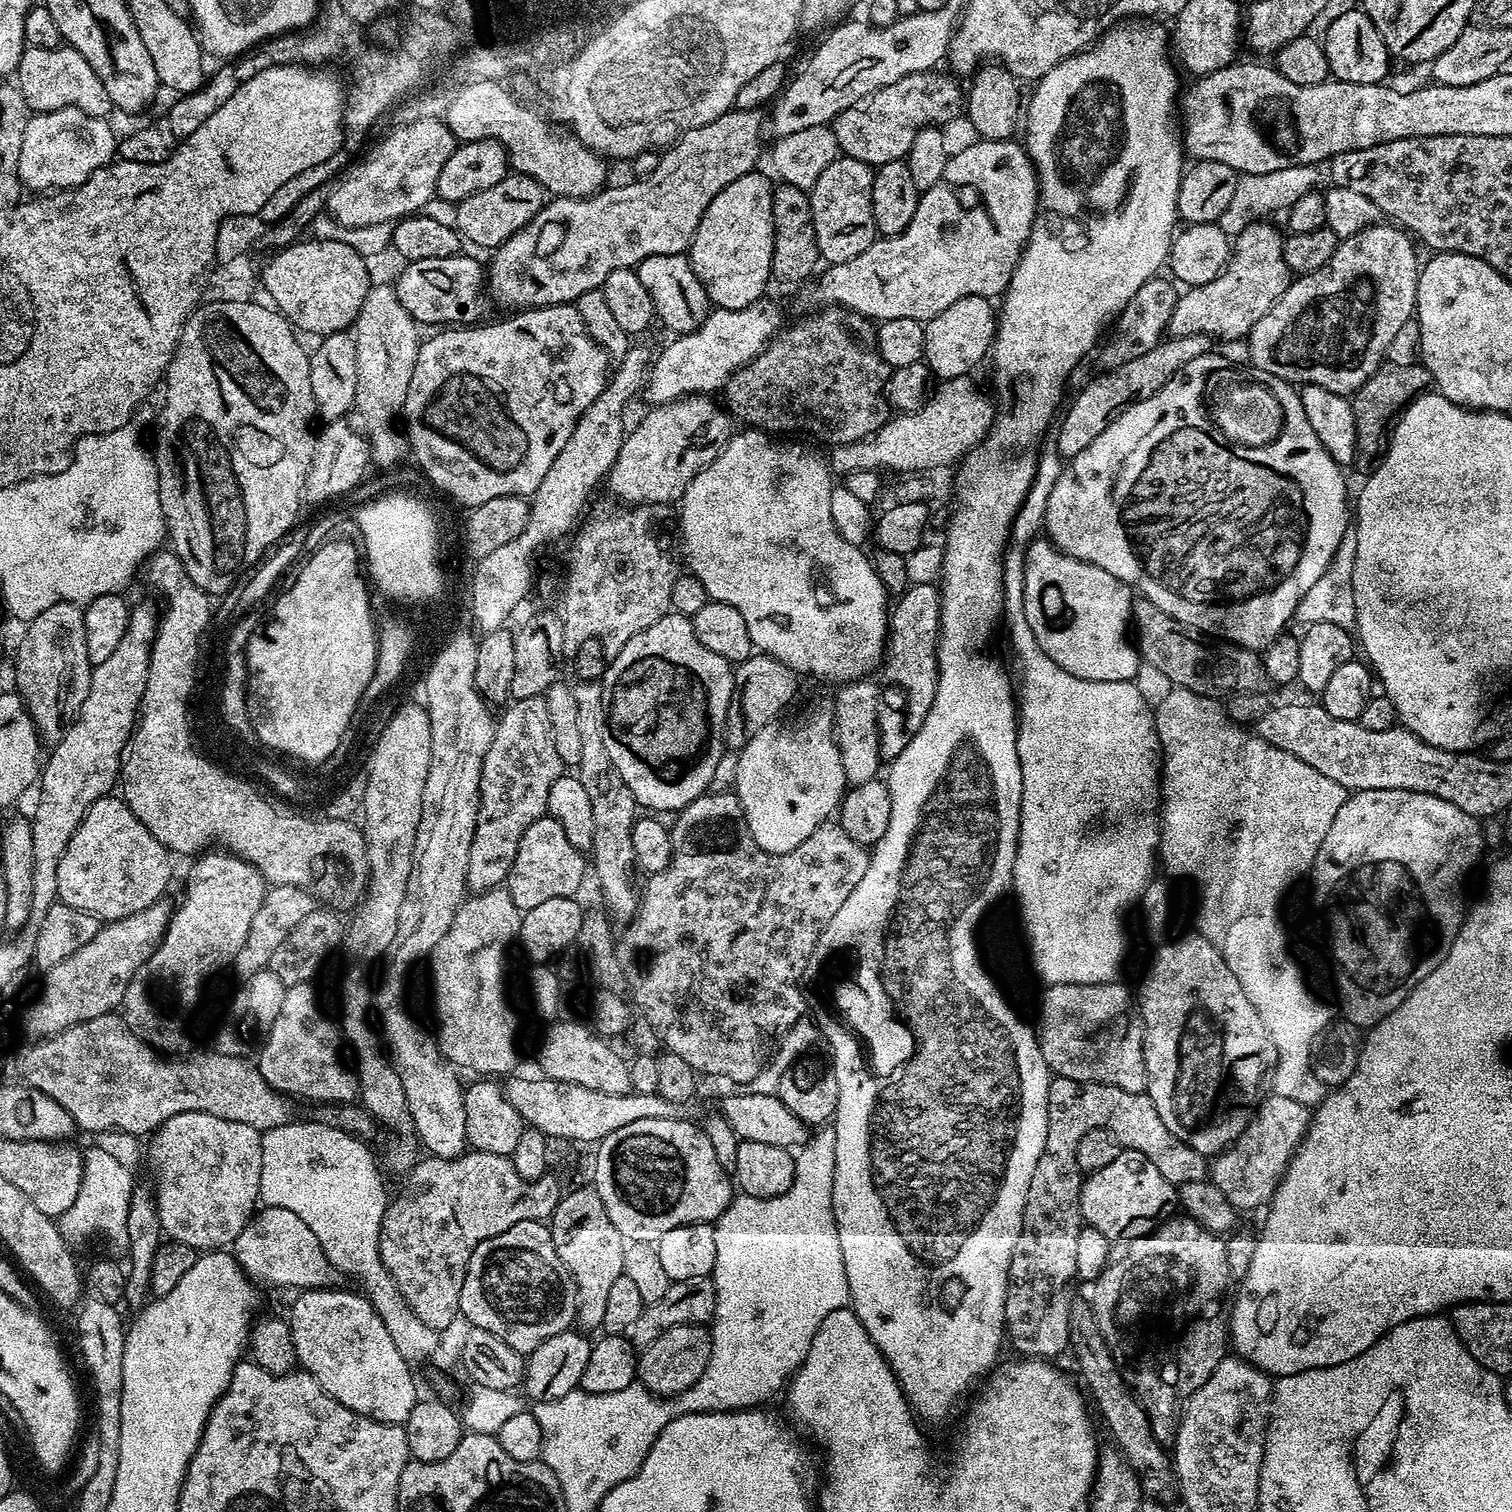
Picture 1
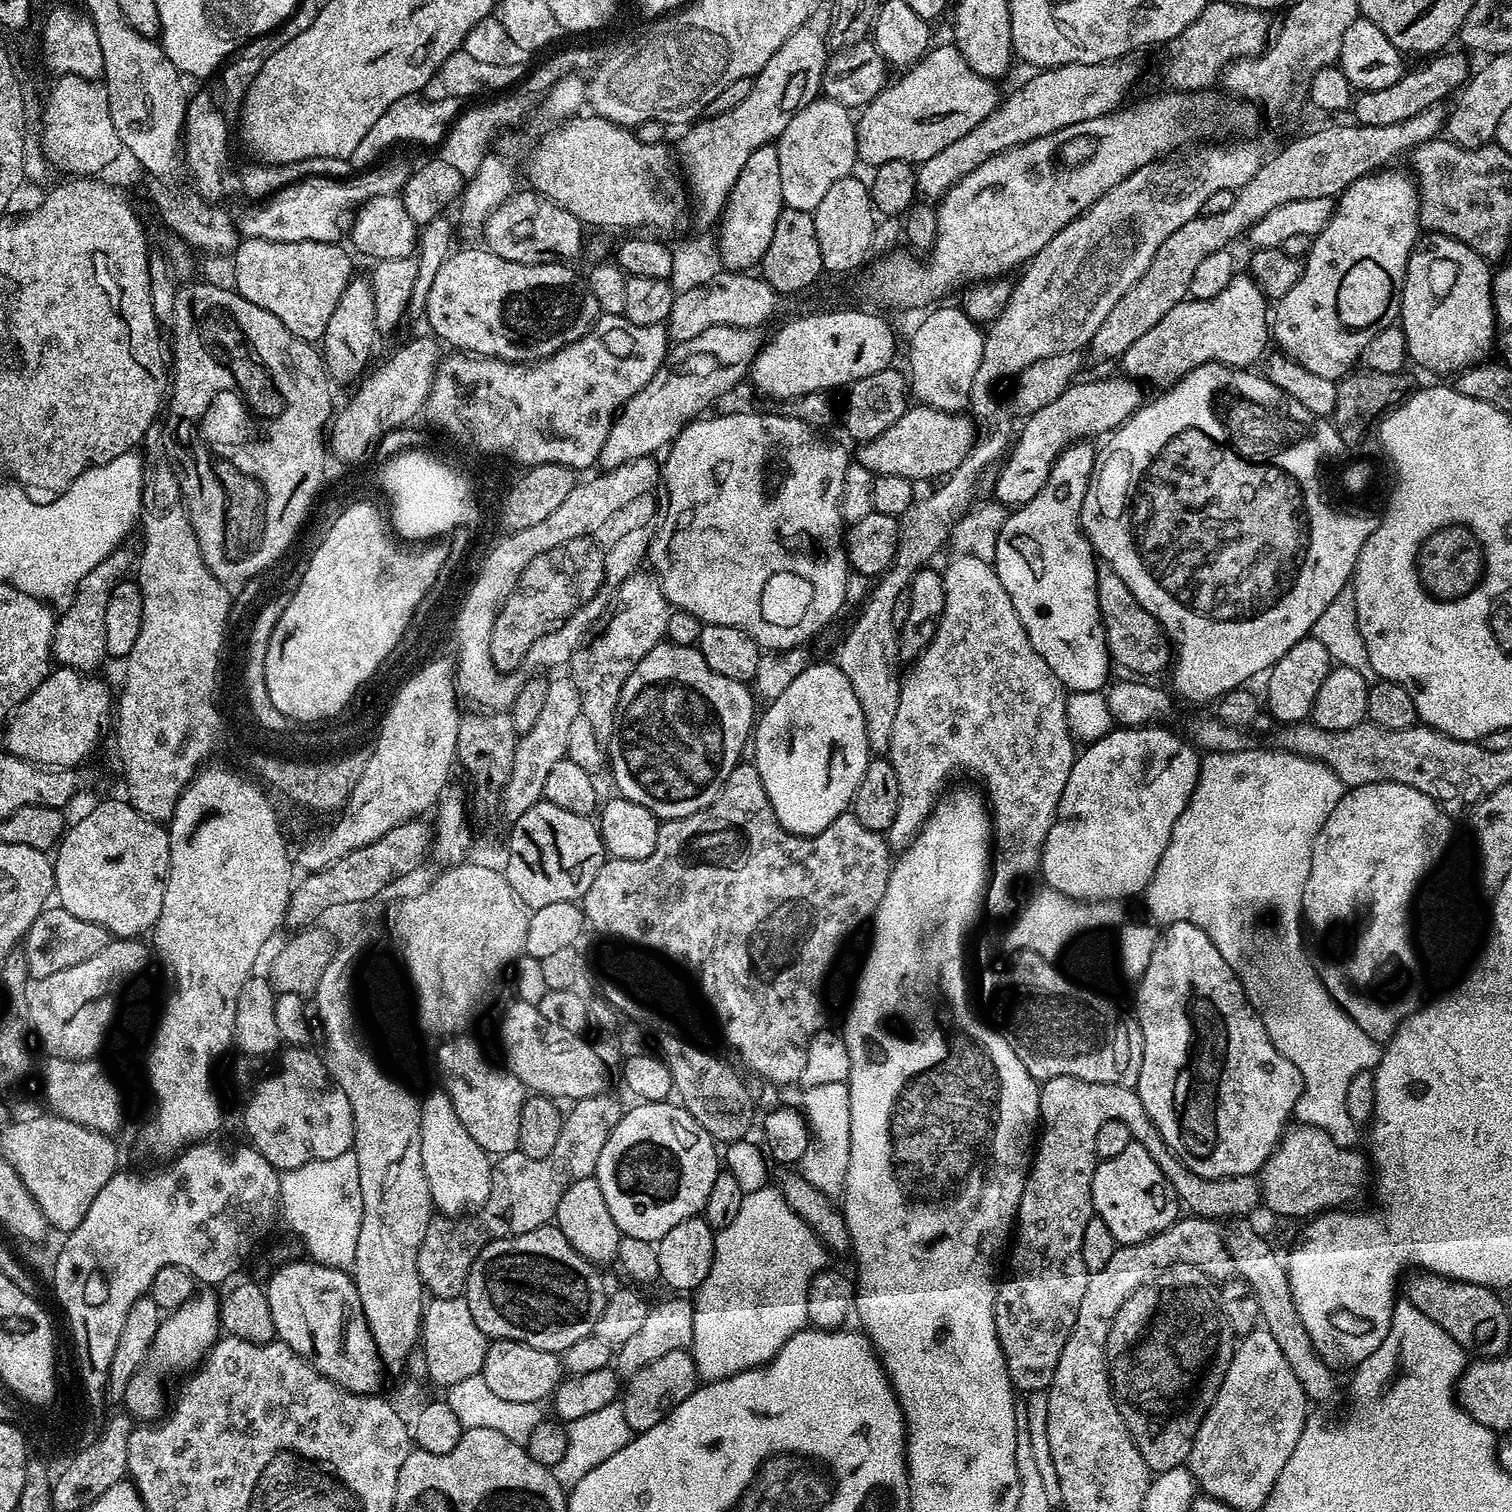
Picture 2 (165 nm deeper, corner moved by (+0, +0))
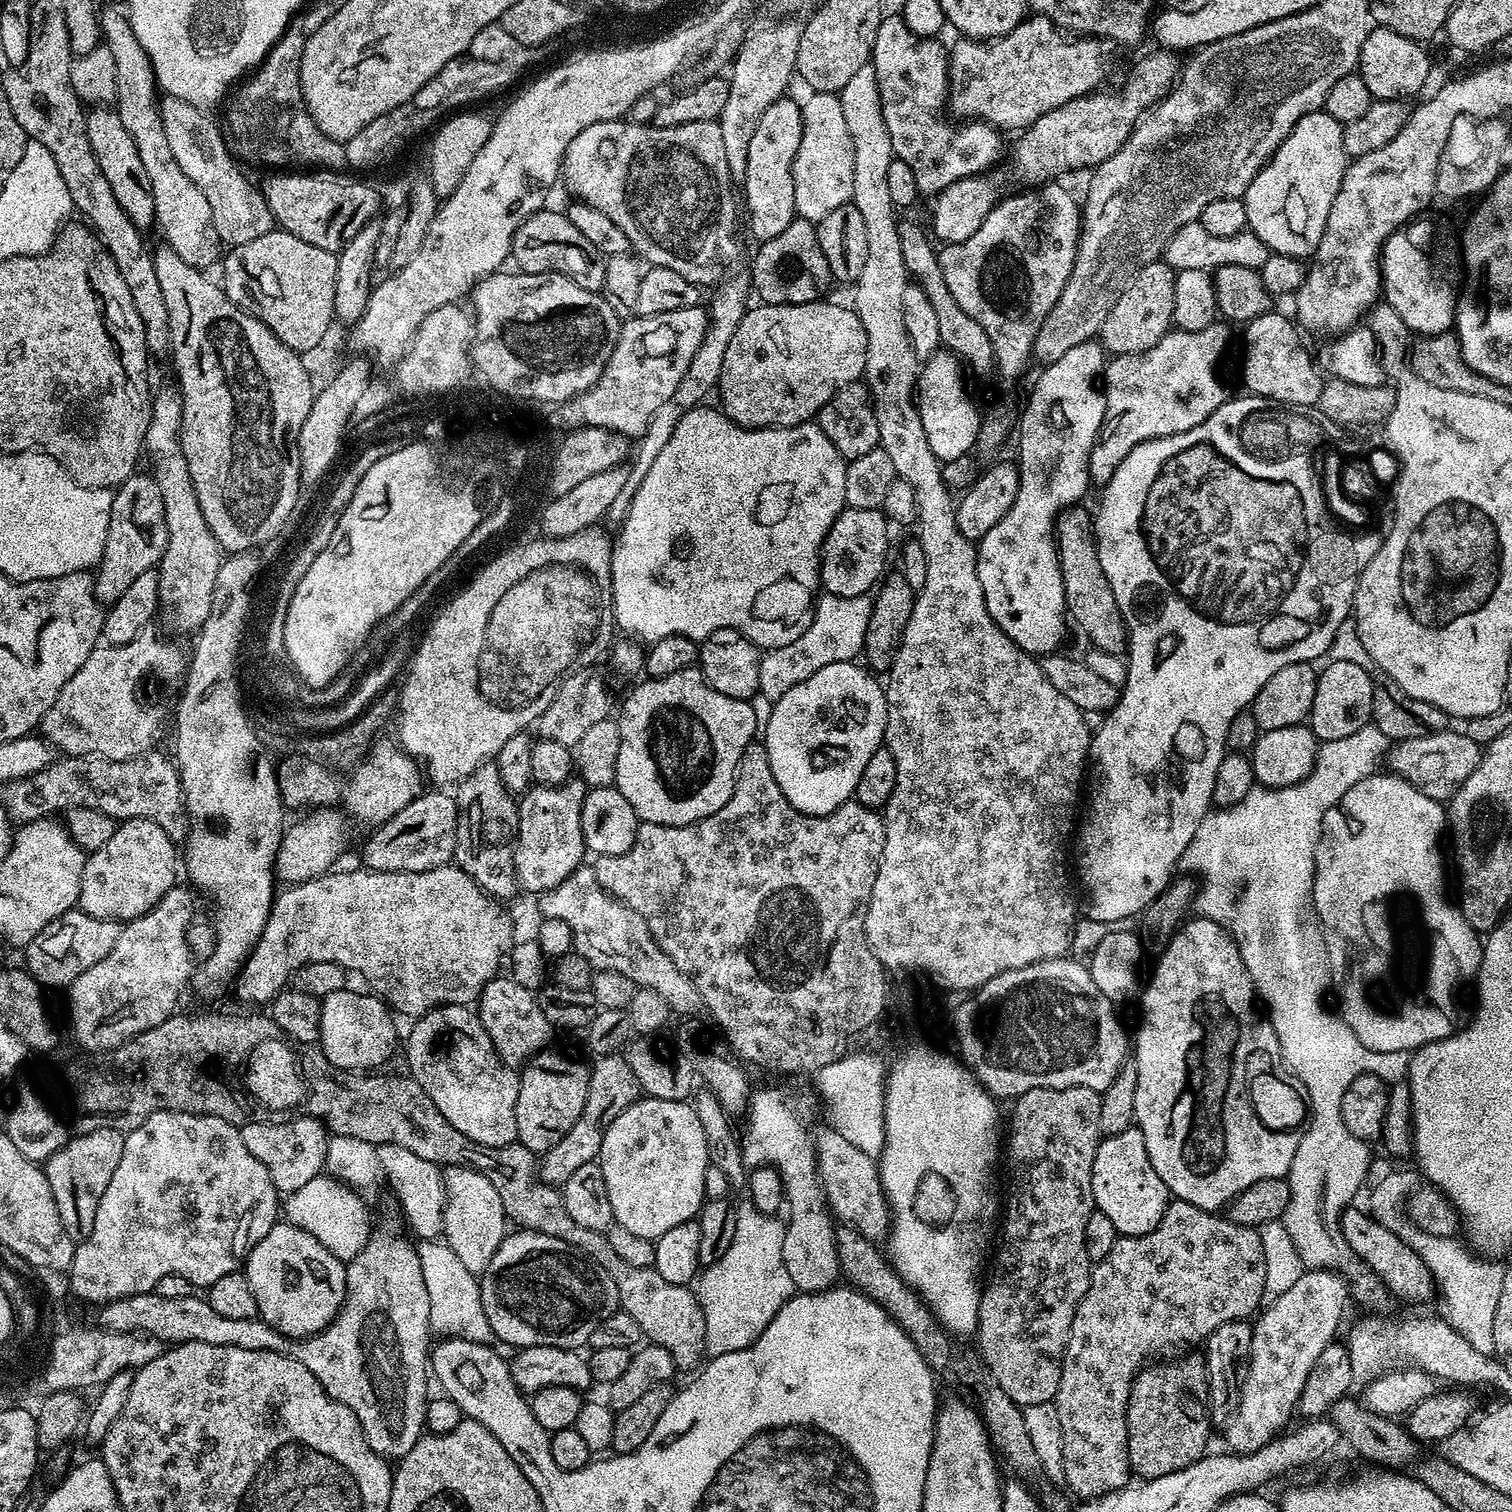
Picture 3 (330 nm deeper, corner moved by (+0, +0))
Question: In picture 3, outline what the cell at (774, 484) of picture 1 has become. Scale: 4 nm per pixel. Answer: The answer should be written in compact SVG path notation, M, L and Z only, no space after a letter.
M701 406L690 409L682 418L682 422L678 422L678 426L674 426L674 435L671 436L670 442L666 442L666 447L658 453L658 458L654 461L654 466L650 466L650 474L646 474L646 478L642 478L638 490L630 498L629 504L632 505L628 508L628 517L625 518L624 525L620 528L620 537L615 537L612 546L612 609L616 615L616 628L619 631L624 631L621 633L631 634L640 642L661 640L667 636L685 636L686 638L699 642L718 630L733 628L734 630L738 630L746 638L750 638L750 642L754 642L757 648L761 650L789 646L792 642L797 641L802 634L806 633L807 628L812 622L818 593L821 591L820 548L824 544L824 539L830 530L830 526L834 526L838 514L843 512L846 507L844 499L846 498L846 470L848 469L848 465L846 460L840 455L839 450L835 448L834 443L830 442L826 434L823 433L823 430L820 429L820 425L816 422L795 424L789 428L744 428L741 424L736 424L730 417L724 415L719 407L708 407Z

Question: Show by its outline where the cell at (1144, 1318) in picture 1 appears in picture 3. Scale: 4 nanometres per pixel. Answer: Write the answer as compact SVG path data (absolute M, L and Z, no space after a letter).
M1196 1354L1175 1360L1157 1363L1157 1368L1145 1367L1130 1386L1128 1467L1141 1481L1182 1470L1205 1455L1208 1448L1208 1371L1204 1357Z

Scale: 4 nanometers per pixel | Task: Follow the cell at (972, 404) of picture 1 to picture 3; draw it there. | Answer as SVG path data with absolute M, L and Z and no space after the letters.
M1163 259L1142 266L1130 278L1130 282L1118 294L1118 302L1106 314L1106 322L1102 322L1098 339L1104 345L1105 353L1112 356L1138 354L1142 350L1150 350L1173 327L1174 314L1174 282L1176 272Z

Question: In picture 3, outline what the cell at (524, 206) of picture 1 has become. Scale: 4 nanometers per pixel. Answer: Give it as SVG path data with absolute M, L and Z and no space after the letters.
M541 210L522 222L512 239L511 259L516 259L515 267L521 272L542 274L557 272L570 277L578 286L591 292L600 292L606 278L606 257L598 246L593 246L588 239L577 230L574 222L563 211L548 212Z

